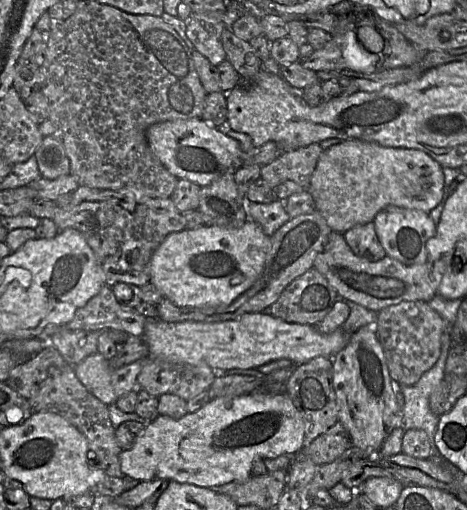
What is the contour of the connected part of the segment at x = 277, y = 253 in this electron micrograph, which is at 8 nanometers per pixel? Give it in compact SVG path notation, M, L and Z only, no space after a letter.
M318 211L291 218L270 237L270 250L255 283L231 304L216 308L183 308L164 298L156 304L157 318L165 322L223 322L245 313L262 312L278 299L289 283L313 267L315 258L324 250L331 232L326 219Z

